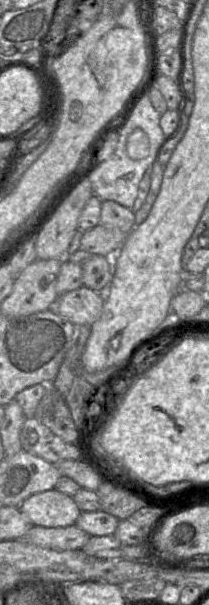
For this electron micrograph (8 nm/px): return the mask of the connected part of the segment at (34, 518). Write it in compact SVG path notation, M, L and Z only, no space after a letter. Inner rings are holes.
M57 489L29 496L19 508L23 516L33 526L46 528L63 528L75 525L81 514L73 497Z

